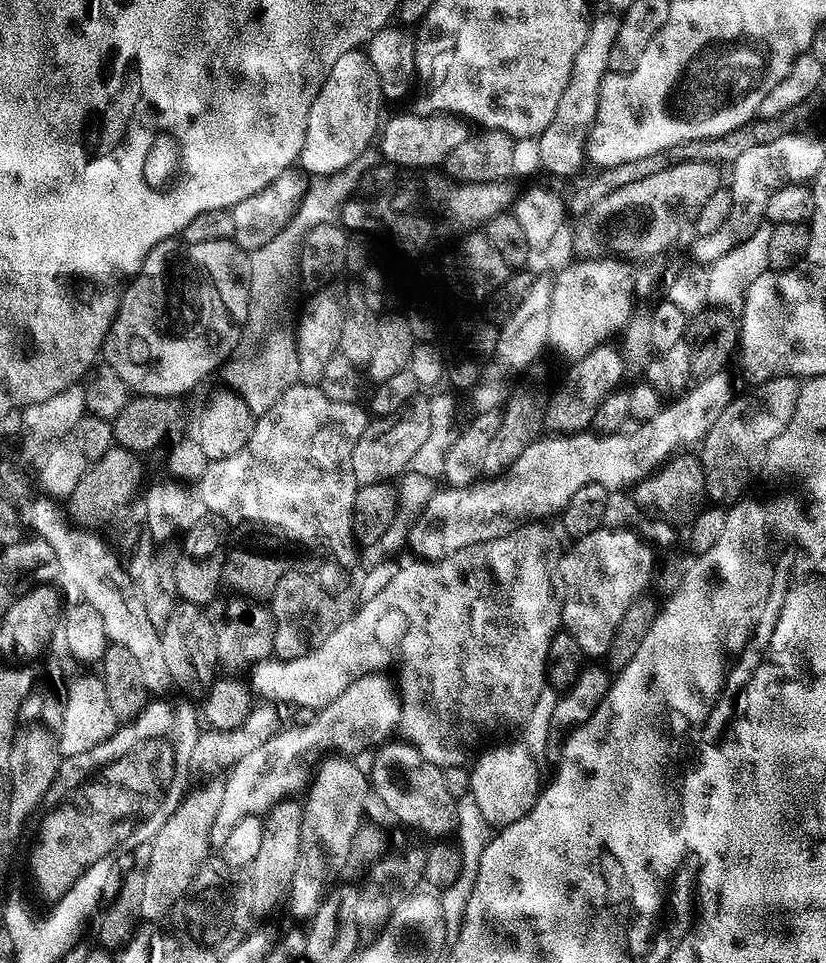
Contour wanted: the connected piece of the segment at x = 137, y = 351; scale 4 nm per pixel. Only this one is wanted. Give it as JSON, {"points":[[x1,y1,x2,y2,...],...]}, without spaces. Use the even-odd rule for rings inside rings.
{"points":[[222,240,189,245,183,242,159,244,150,250,150,254,146,254,135,276,127,281,104,338,102,360,108,363,107,371,129,393,136,396,173,398,172,396,180,396,183,392,198,387,215,370,216,343,220,340,220,328,224,332,234,328,217,287,217,282,228,281,228,272,234,267,233,249,228,249,228,246]]}

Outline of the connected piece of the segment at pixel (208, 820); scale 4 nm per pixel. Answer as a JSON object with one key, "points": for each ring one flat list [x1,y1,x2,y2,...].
{"points":[[212,778,207,782,201,783,200,790,185,795,181,799,177,808,171,809,167,813,168,817,160,824,160,829,152,836,152,845,148,848,148,861,142,865,145,881,143,883,143,893,139,907,139,915,144,915,148,920,160,920,169,915,174,906,174,902,178,902,178,898,182,898,182,894,186,890,186,886,190,886,190,882,194,878,194,874,199,868,205,867,208,856,208,844,212,837,212,820,215,818,218,806,222,804,222,794,224,793,224,785,219,779]]}

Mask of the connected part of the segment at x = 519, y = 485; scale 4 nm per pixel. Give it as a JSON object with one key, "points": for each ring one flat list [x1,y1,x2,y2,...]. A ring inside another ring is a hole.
{"points":[[718,370,710,373,700,383,697,381,691,385,676,398,676,401,665,403,658,414,654,414,654,418,641,422,638,430,630,433,618,431,594,436,589,433,590,431,583,430,577,434,544,434,541,440,533,439,525,443,516,461,503,472,491,478,480,478,484,480,478,481,477,484,444,486,441,492,440,489,433,491,408,530,407,547,412,547,420,555,417,557,421,561,441,560,442,557,452,554,454,550,460,550,471,544,484,544,487,540,505,535,509,531,508,523,511,520,524,520,527,516,548,516,551,512,552,515,559,513,564,504,570,502,570,498,574,498,578,490,582,490,582,486,597,484,609,490,624,487,627,489,635,485,641,476,649,471,650,458,657,450,660,454,666,452,671,455,677,451,676,446,680,444,688,444,692,447,699,445,709,433,711,426,714,426,719,414,733,398,734,391,732,392,729,376,724,371]]}

